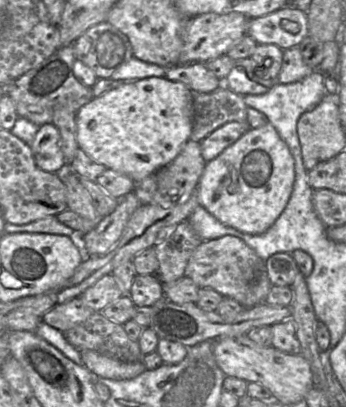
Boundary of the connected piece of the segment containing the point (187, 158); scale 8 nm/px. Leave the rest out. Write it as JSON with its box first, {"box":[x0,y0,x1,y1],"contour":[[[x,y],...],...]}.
{"box":[134,140,206,208],"contour":[[[188,140],[171,163],[136,183],[134,192],[140,204],[171,208],[183,203],[191,194],[196,192],[206,163],[201,154],[200,143]]]}

